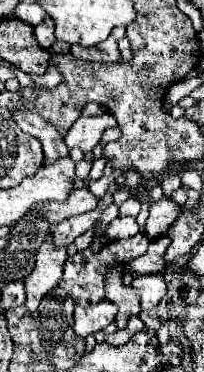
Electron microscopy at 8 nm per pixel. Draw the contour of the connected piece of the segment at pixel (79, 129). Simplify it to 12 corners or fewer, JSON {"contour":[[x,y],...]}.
{"contour":[[108,112],[80,116],[66,134],[68,148],[90,152],[104,130],[116,126]]}

